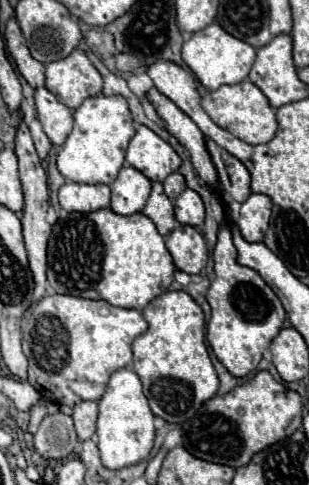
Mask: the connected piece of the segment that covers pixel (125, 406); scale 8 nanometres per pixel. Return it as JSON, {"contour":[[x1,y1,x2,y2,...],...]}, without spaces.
{"contour":[[118,369,108,383,106,393,98,401,98,449,102,465,108,469,120,469,148,459,154,445,154,415,148,407,148,399,142,393,142,383,132,369]]}

